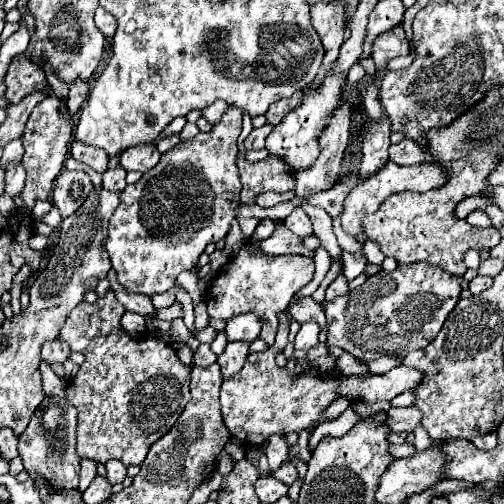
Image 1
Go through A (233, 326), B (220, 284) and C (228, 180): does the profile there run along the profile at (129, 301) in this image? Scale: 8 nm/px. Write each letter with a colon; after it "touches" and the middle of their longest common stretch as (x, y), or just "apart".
A: apart
B: apart
C: touches (125, 287)

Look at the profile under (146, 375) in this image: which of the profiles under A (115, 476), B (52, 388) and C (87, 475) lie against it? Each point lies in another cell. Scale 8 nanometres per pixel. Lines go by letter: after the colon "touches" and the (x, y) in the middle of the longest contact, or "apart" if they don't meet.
A: touches (116, 459)
B: touches (65, 388)
C: touches (90, 458)

